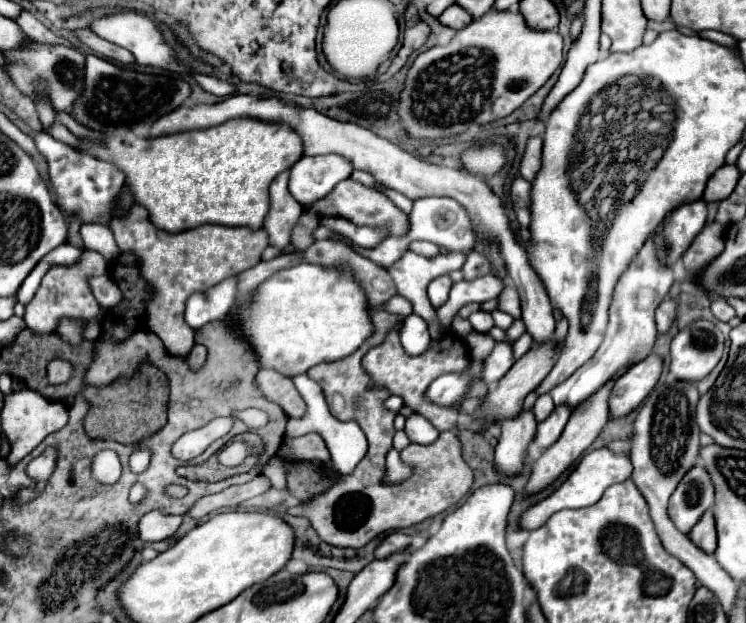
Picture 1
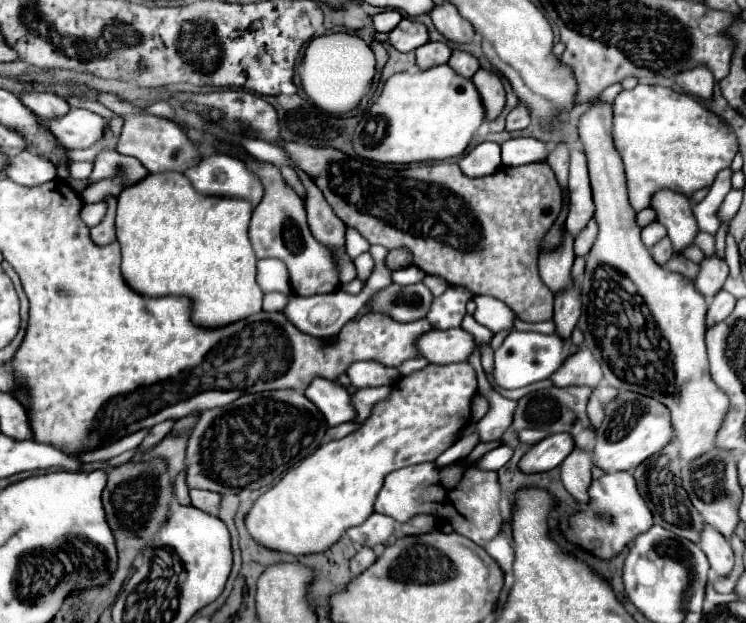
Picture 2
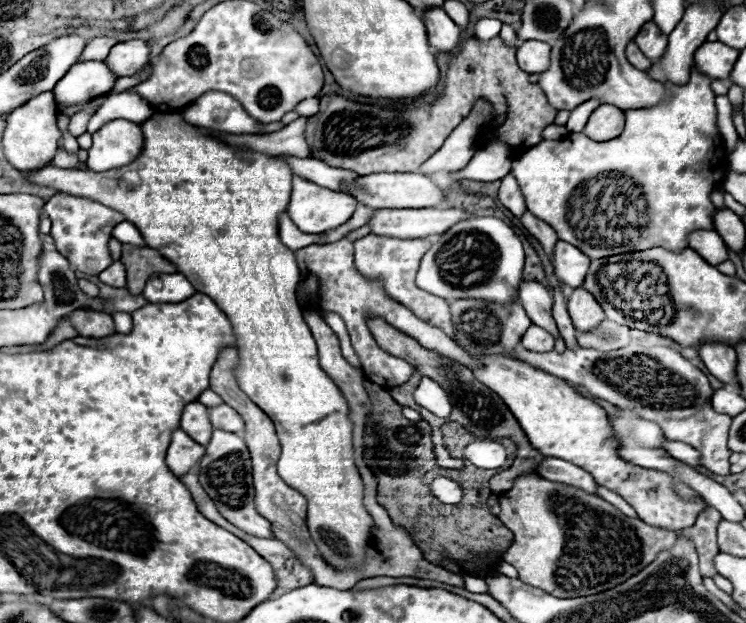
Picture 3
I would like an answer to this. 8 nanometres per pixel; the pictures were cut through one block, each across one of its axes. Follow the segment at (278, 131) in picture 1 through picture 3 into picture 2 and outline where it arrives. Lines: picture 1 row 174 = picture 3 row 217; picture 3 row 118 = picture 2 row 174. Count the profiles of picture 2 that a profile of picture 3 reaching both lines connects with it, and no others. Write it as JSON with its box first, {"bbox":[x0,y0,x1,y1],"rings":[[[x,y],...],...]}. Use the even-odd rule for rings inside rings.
{"bbox":[116,172,264,328],"rings":[[[180,172],[148,174],[138,184],[128,186],[118,198],[116,238],[122,246],[122,274],[136,292],[146,296],[188,296],[194,302],[194,322],[206,328],[218,328],[256,314],[262,310],[264,292],[256,282],[256,256],[248,238],[250,216],[250,202],[200,194]]]}

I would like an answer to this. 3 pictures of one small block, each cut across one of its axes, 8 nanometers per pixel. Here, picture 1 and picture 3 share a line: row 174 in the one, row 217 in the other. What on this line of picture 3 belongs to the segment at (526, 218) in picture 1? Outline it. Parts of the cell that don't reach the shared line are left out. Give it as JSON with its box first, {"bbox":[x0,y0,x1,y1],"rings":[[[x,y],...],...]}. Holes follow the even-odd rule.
{"bbox":[498,174,526,218],"rings":[[[512,174],[504,176],[502,178],[502,186],[500,186],[500,192],[498,192],[498,200],[502,202],[504,208],[508,208],[514,216],[522,218],[522,212],[526,212],[526,204],[524,204],[524,196],[518,188],[518,182]]]}

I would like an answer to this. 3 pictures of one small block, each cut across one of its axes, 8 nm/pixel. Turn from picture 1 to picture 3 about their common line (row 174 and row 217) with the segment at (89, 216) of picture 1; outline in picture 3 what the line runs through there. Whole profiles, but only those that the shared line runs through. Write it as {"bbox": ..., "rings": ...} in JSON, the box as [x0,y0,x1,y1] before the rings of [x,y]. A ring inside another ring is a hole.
{"bbox":[44,194,124,276],"rings":[[[56,194],[52,196],[44,212],[52,220],[52,232],[58,252],[66,256],[74,270],[80,270],[88,276],[98,276],[98,272],[106,270],[114,260],[110,258],[108,240],[112,236],[112,228],[124,220],[124,216],[112,208],[106,208],[104,204],[96,204],[94,200],[84,200],[82,196],[70,196],[70,194]]]}

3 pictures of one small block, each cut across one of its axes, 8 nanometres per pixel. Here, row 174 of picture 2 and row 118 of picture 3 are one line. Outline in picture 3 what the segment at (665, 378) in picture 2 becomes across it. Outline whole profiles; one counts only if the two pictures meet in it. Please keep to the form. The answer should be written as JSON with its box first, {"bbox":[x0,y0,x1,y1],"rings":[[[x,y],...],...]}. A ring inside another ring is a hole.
{"bbox":[584,104,624,142],"rings":[[[602,104],[598,110],[592,112],[584,134],[596,142],[604,142],[616,138],[624,130],[624,112],[610,104]]]}

